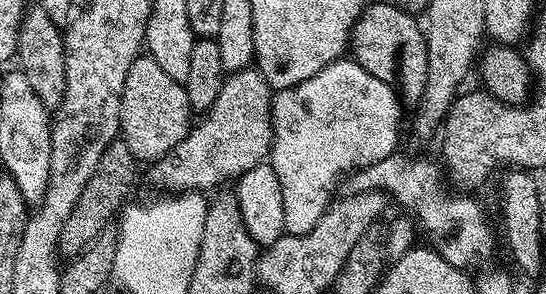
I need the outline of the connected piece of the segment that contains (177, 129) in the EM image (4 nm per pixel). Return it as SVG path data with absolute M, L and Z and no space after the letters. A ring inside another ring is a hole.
M140 54L133 65L129 65L129 77L125 77L125 89L121 93L119 133L125 145L129 145L129 153L133 153L136 161L160 159L186 137L192 126L193 112L186 86L173 81L150 55Z

